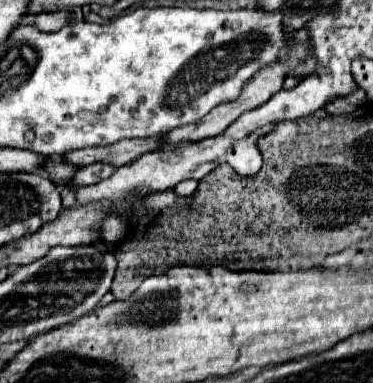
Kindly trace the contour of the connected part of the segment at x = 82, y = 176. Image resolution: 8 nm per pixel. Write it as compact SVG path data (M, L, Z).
M94 162L90 166L80 168L74 174L74 182L82 186L90 186L94 182L102 182L102 178L110 178L112 172L114 172L114 166L110 166L108 162Z

